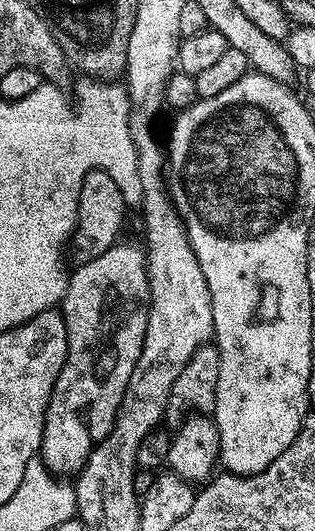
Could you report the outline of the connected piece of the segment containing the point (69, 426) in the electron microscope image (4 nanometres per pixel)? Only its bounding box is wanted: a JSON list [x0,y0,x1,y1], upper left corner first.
[39,241,149,477]

